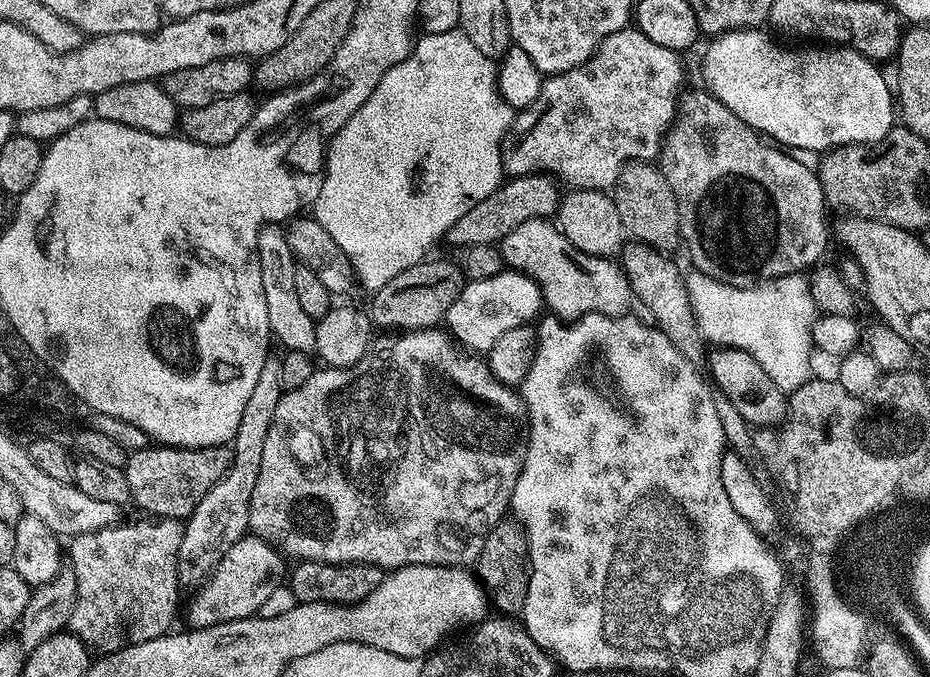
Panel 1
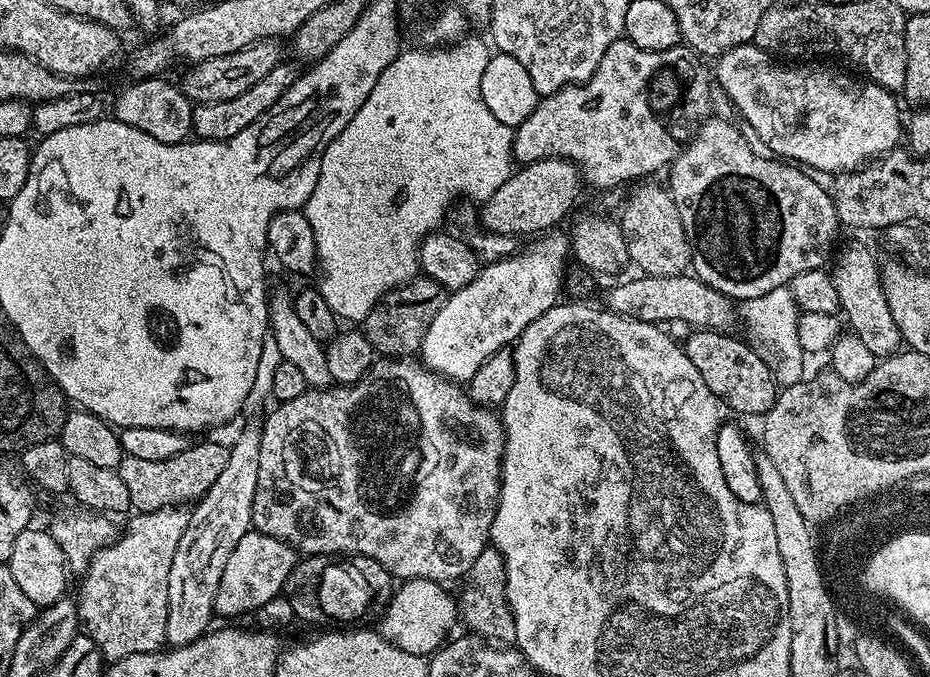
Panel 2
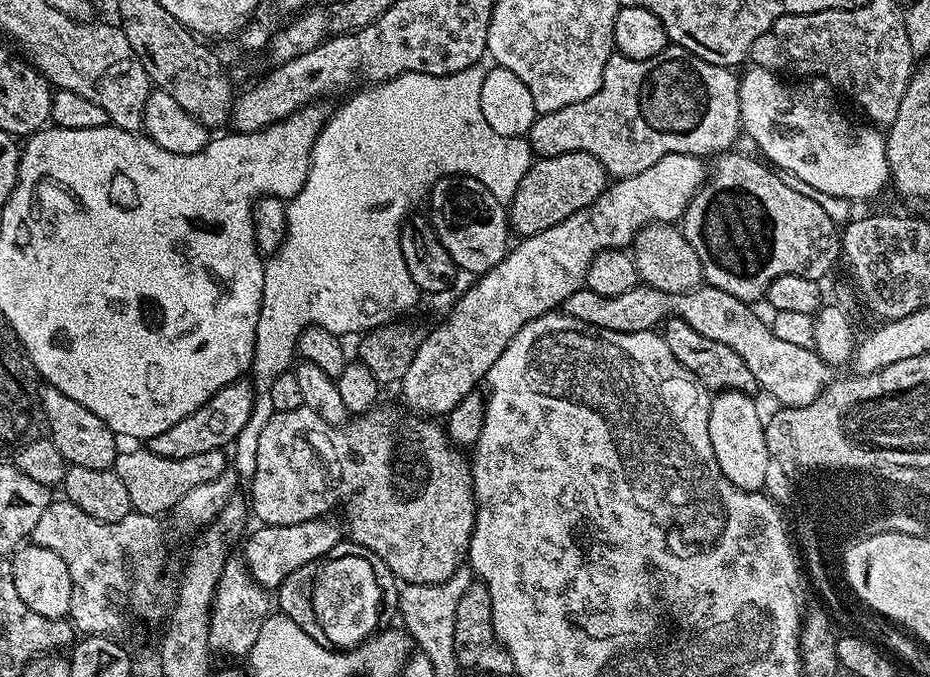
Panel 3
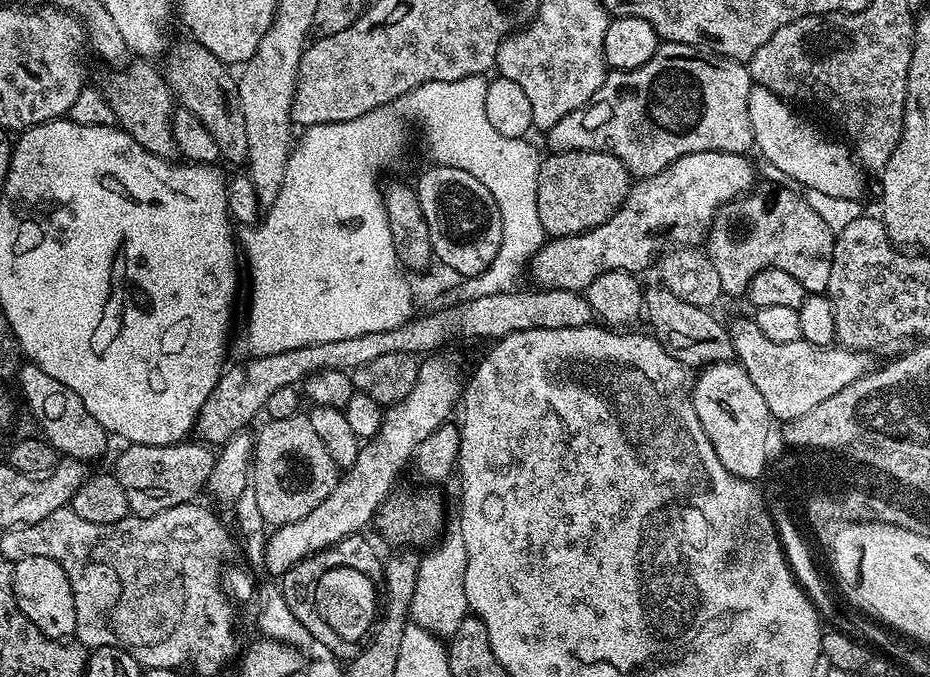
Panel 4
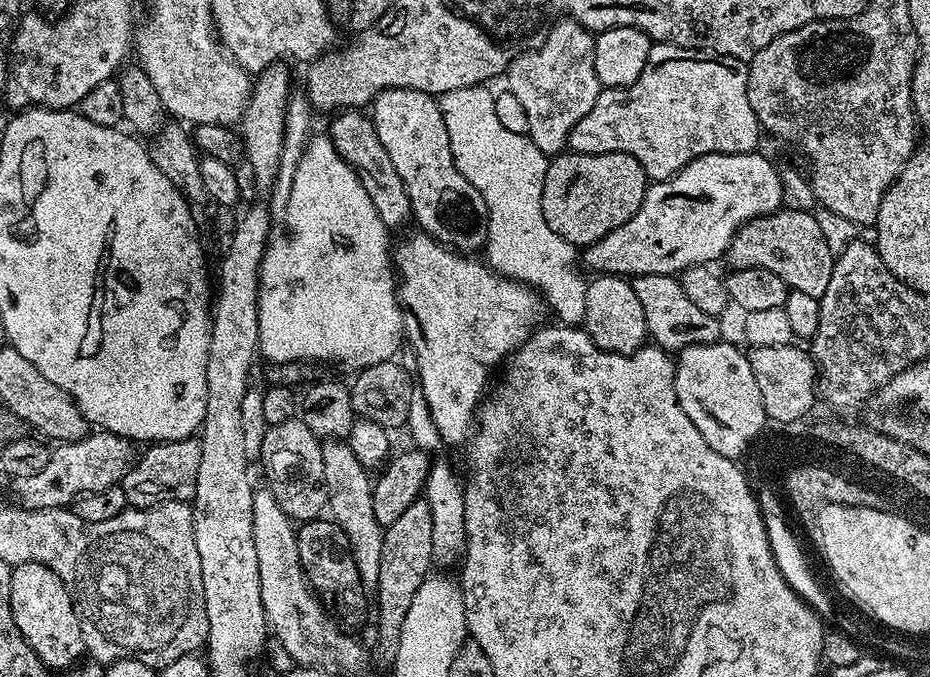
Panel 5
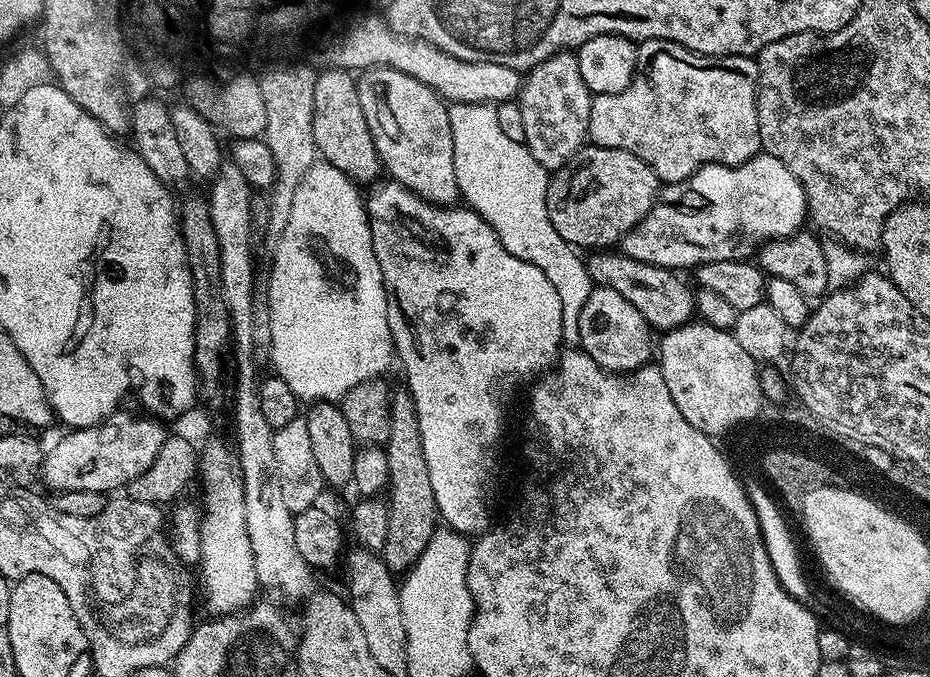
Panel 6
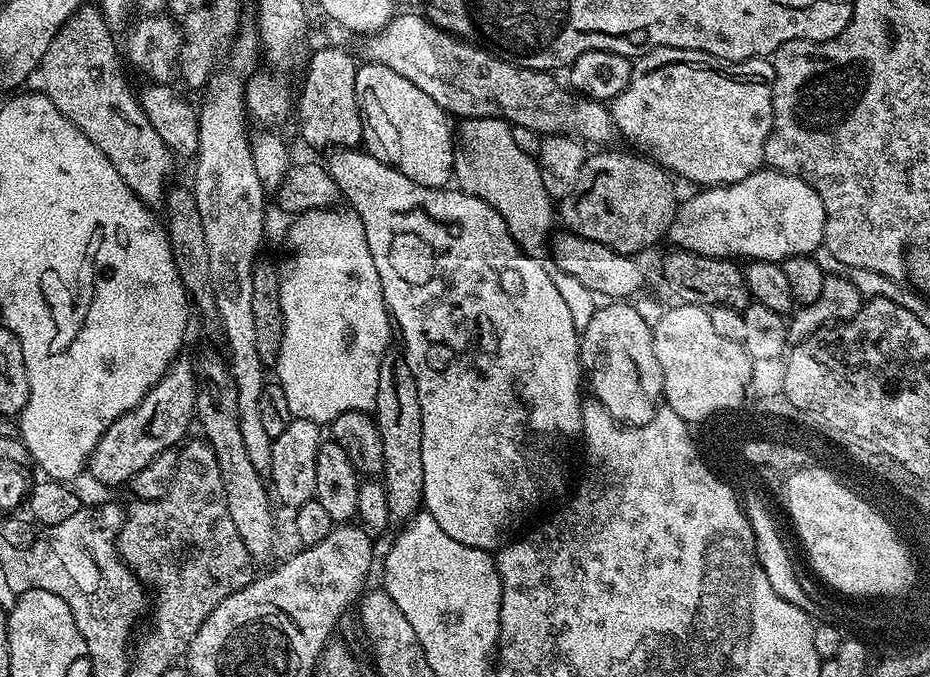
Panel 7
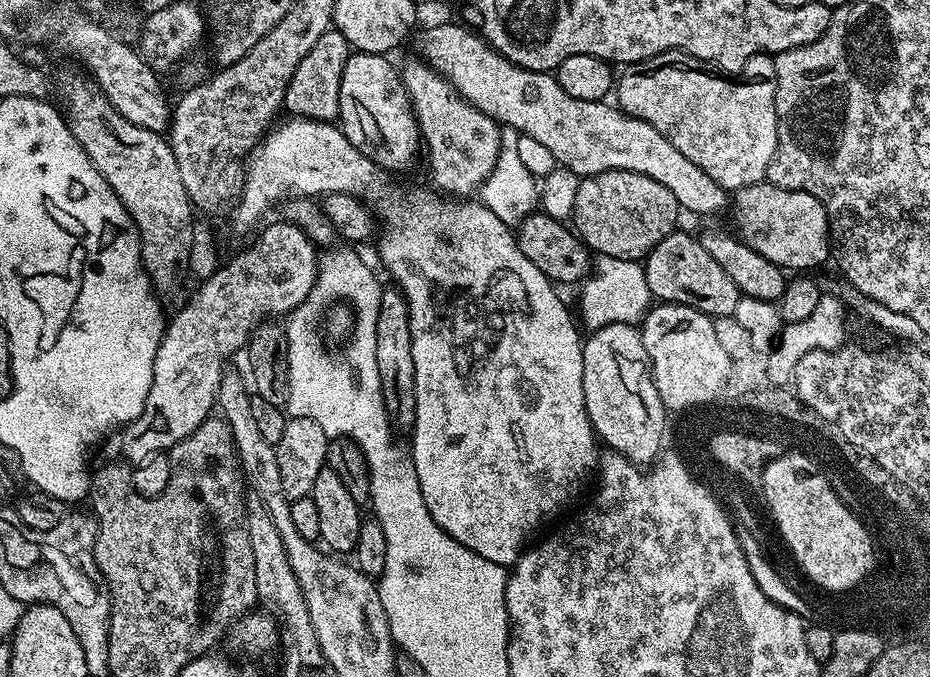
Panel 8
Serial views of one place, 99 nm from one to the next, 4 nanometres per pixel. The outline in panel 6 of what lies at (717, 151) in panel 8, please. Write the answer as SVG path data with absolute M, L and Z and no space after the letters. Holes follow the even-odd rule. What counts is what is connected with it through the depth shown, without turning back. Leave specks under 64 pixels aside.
M669 40L643 41L639 45L638 51L640 54L638 71L630 82L630 86L626 86L626 90L622 90L618 94L602 94L592 98L590 122L588 123L588 140L595 147L626 150L630 154L642 158L642 162L646 162L646 166L650 166L650 170L654 170L654 174L664 184L682 182L686 178L690 178L690 174L694 174L704 164L744 164L761 151L760 135L758 134L758 106L756 105L756 85L760 82L760 66L753 57L703 56Z

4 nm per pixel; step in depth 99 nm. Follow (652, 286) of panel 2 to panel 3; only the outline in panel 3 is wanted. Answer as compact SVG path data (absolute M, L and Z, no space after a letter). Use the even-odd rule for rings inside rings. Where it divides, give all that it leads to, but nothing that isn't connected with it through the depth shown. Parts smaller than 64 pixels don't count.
M640 282L635 288L614 297L604 297L582 287L566 298L562 308L567 315L578 318L580 324L615 332L647 332L673 318L686 322L694 326L702 338L714 338L714 342L730 346L730 350L746 362L757 385L765 388L777 400L775 403L785 408L814 402L814 398L818 398L823 388L827 388L834 379L833 369L812 348L793 346L791 342L778 338L778 334L772 332L771 323L756 316L752 309L755 307L749 301L739 300L734 298L734 294L726 294L726 290L711 286L701 286L686 293L667 293Z

